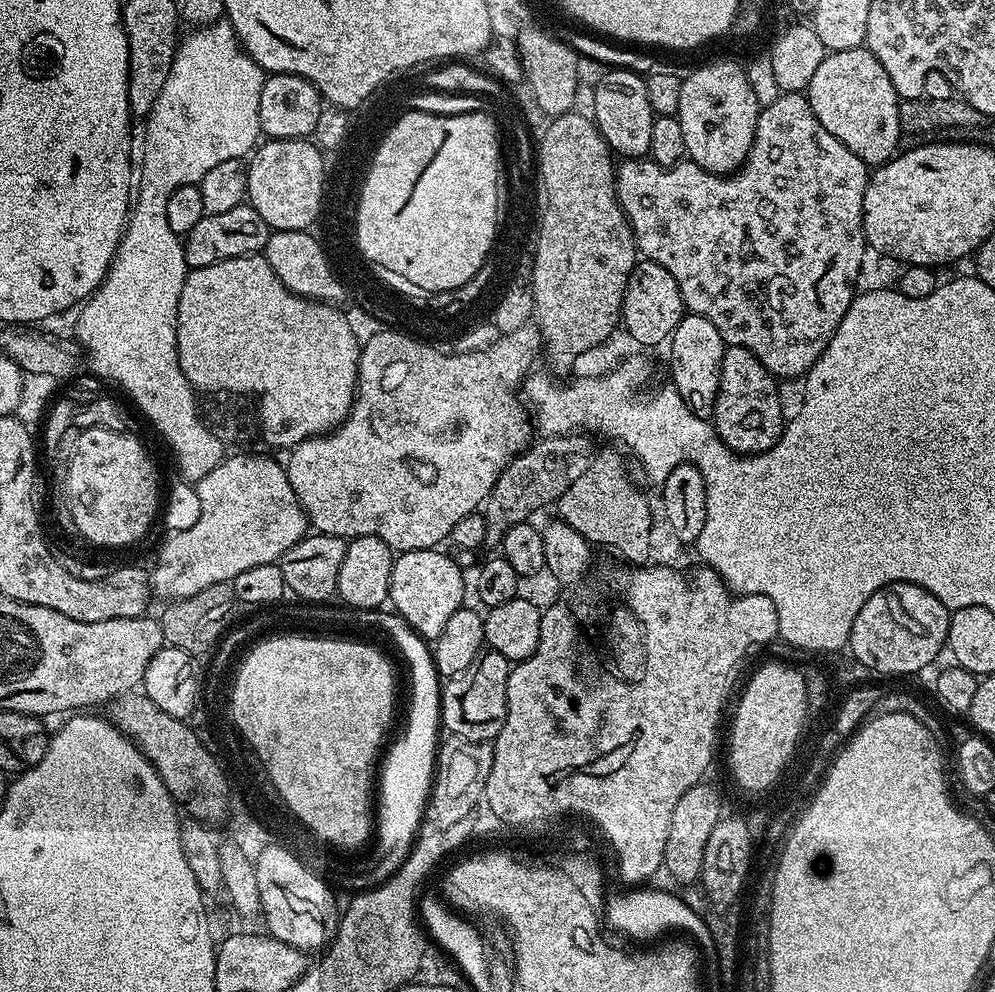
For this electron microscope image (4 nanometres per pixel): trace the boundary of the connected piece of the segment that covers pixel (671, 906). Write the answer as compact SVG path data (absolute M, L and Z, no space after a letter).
M638 886L626 890L628 892L618 894L610 904L608 902L605 905L606 914L604 913L607 925L609 922L614 929L638 939L635 940L638 942L648 942L644 940L654 938L668 930L686 930L700 944L705 956L715 961L717 959L716 947L703 915L700 912L697 913L676 895L648 887L652 886Z

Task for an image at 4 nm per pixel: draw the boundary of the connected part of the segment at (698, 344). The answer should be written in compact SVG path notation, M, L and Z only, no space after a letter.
M686 314L673 330L670 337L671 344L672 376L670 376L670 382L678 390L678 394L682 394L682 402L686 402L686 406L694 415L705 418L711 417L712 408L716 405L716 395L720 389L720 367L722 366L722 358L726 347L722 334L718 334L714 322L706 322L706 318Z

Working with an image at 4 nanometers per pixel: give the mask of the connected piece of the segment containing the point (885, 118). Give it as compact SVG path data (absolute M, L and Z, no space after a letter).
M867 47L851 48L841 52L828 52L814 70L806 89L814 118L869 166L888 163L897 155L896 143L902 137L899 120L901 99L890 82L890 74L882 70L882 62L870 54Z

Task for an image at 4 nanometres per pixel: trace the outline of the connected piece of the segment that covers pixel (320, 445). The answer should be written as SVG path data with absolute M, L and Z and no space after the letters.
M376 332L367 341L363 341L360 349L360 365L356 375L356 397L352 399L352 408L346 419L331 429L327 434L312 436L295 445L287 453L287 474L290 486L307 516L309 525L321 536L339 536L351 538L353 536L373 536L382 538L382 542L389 544L397 553L413 552L423 548L436 548L443 540L447 541L452 535L454 525L466 514L477 511L488 499L490 490L498 482L498 478L508 467L513 456L529 447L534 436L534 424L530 413L522 403L518 393L521 391L525 376L533 371L539 348L536 346L536 336L528 336L528 332L520 332L520 336L508 336L491 344L489 348L475 350L456 350L456 360L444 360L444 356L436 356L436 346L428 352L431 343L415 340L404 332Z

